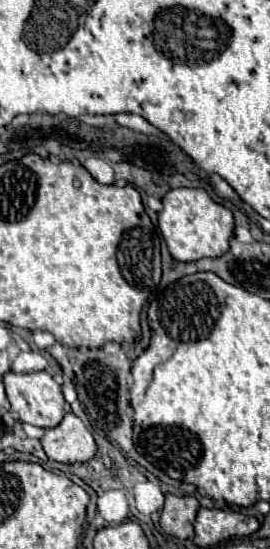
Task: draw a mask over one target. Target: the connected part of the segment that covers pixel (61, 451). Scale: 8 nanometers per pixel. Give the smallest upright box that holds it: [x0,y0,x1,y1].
[40,412,96,462]

